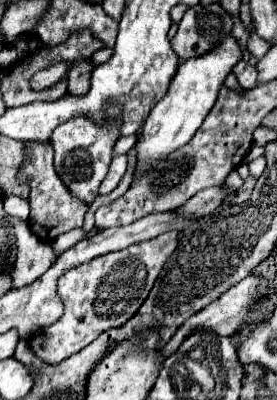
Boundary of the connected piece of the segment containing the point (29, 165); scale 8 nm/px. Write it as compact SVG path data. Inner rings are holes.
M28 142L30 156L26 156L20 178L30 184L30 228L42 242L54 242L60 234L66 234L74 228L82 228L84 214L88 212L88 204L80 198L74 198L66 184L58 178L52 164L52 146L40 142Z

